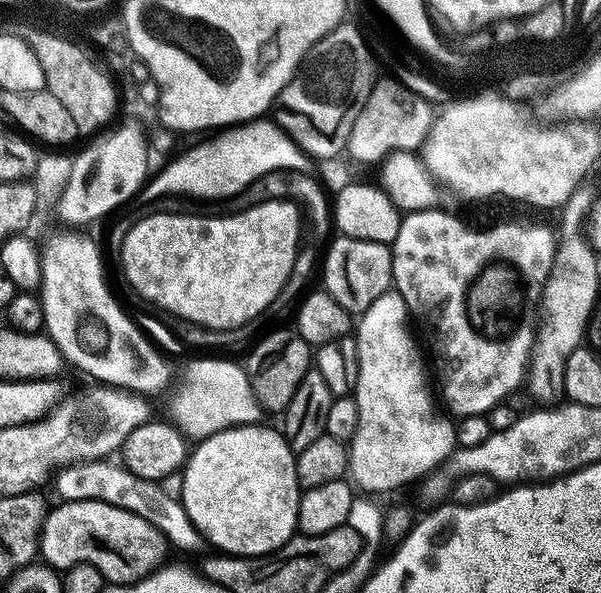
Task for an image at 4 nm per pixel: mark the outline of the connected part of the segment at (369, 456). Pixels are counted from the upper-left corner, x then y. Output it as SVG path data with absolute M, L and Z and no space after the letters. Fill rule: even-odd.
M396 290L384 292L382 296L375 298L375 302L371 302L371 306L367 306L365 312L360 313L358 320L361 321L358 324L356 321L355 324L359 358L355 399L359 406L359 426L355 430L353 439L347 444L348 475L360 491L361 488L365 491L362 493L393 492L396 488L411 483L412 480L420 481L434 470L440 469L455 451L457 430L454 421L439 407L434 389L433 392L429 389L429 376L425 373L427 360L426 357L425 360L421 357L421 348L417 345L412 330L409 329L411 313L404 297Z

